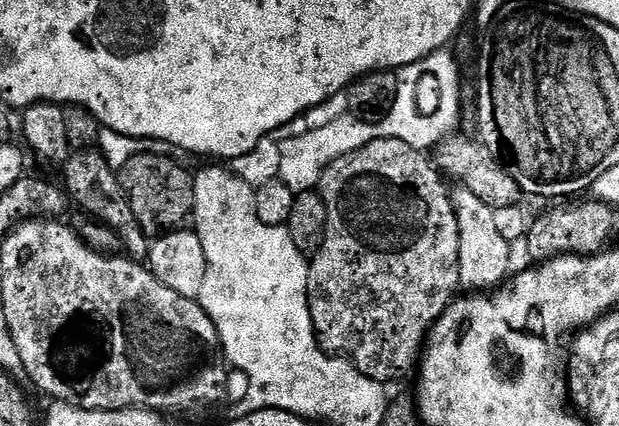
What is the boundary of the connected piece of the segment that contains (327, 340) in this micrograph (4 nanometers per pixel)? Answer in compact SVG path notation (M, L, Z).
M375 138L370 144L350 152L330 164L320 178L318 193L323 196L328 209L328 227L322 248L311 255L308 268L308 303L310 316L316 329L316 336L321 346L333 356L343 356L352 362L368 378L374 378L381 384L388 384L391 378L404 378L417 369L422 351L436 322L439 321L449 306L453 305L456 290L460 285L460 229L458 216L452 203L450 186L436 169L433 159L425 151L415 150L397 138Z

